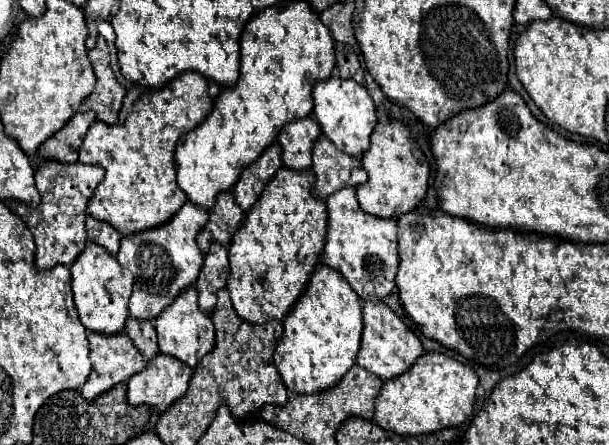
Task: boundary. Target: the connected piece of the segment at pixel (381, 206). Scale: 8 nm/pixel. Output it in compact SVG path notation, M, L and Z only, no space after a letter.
M400 120L376 124L370 136L370 148L362 154L362 166L368 172L368 182L356 188L356 198L360 202L360 208L372 216L392 218L410 212L420 204L420 200L426 194L430 166L418 142L412 138L410 128Z

